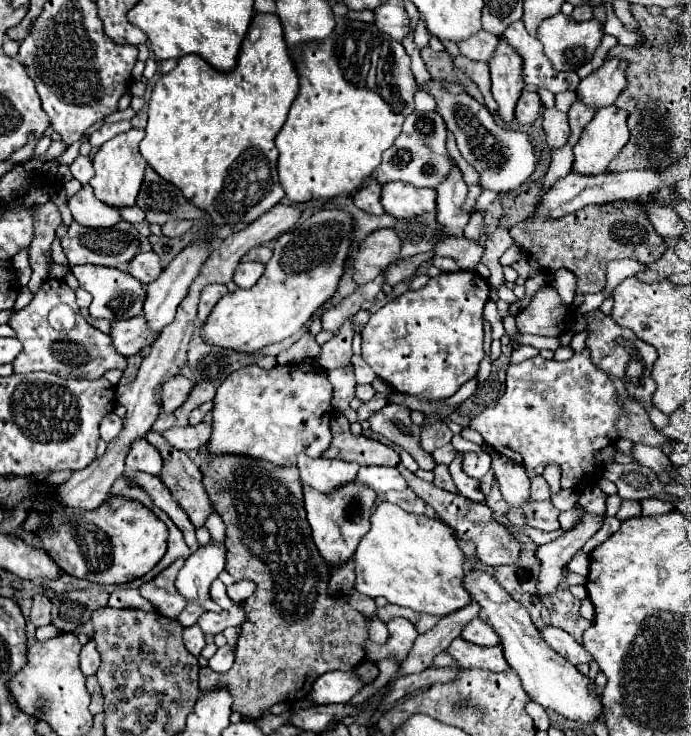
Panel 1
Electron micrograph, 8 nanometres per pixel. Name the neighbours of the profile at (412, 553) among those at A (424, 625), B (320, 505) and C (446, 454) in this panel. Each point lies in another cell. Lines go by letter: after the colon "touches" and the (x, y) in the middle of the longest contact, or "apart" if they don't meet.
A: touches (431, 614)
B: touches (366, 531)
C: apart

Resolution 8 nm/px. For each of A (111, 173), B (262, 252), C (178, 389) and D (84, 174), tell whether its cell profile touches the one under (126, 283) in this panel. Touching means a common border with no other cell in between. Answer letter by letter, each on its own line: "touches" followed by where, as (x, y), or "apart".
A: apart
B: apart
C: apart
D: apart

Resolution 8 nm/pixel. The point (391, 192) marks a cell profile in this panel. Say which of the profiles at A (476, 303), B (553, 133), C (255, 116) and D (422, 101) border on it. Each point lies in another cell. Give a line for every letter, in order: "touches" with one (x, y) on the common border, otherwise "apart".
A: apart
B: apart
C: apart
D: apart

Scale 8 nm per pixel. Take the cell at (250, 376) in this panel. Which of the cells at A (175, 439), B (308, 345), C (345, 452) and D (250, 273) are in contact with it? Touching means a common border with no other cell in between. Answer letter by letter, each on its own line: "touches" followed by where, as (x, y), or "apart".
A: touches (210, 435)
B: touches (287, 364)
C: touches (331, 433)
D: apart

